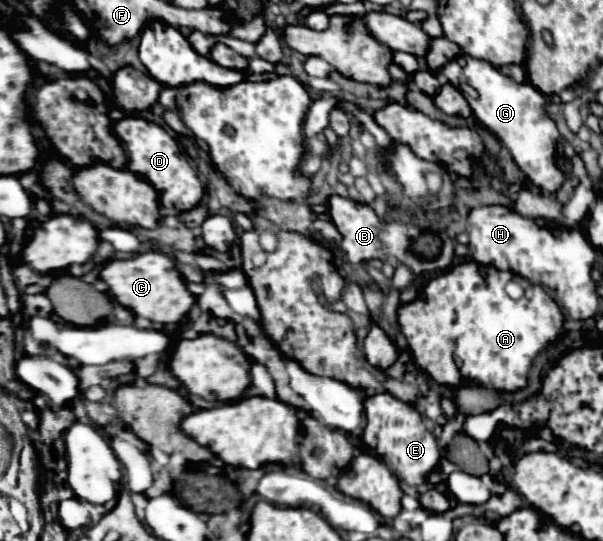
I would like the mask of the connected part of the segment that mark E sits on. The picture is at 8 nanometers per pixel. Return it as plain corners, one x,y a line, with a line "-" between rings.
383,392
369,396
365,400
367,426
363,432
363,442
375,450
375,454
389,466
389,470
409,486
419,486
425,482
427,474
437,466
441,452
435,436
425,428
421,414
405,402
399,402
395,396

